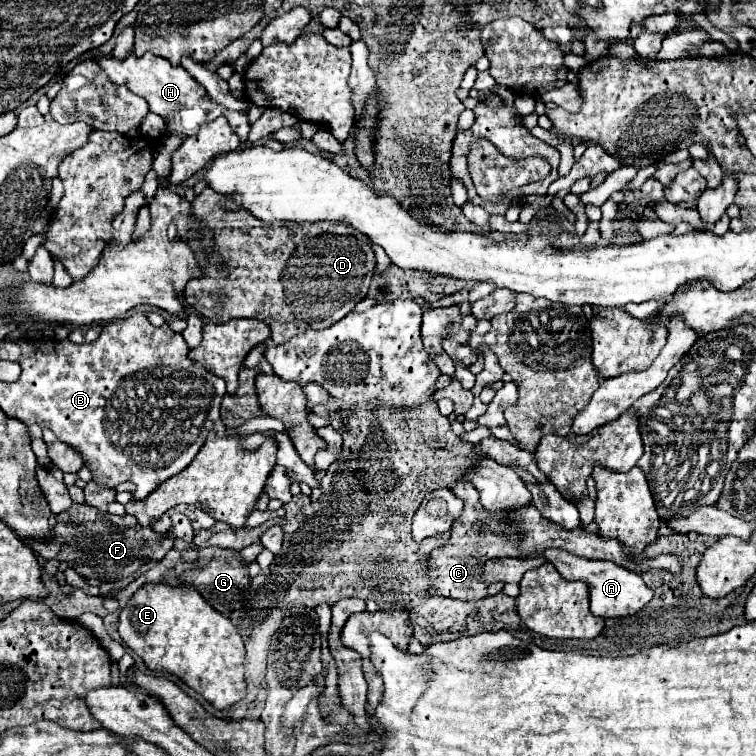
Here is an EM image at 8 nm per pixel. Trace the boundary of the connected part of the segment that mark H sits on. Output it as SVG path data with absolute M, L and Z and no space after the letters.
M128 53L126 59L116 59L114 55L102 55L96 61L104 69L104 73L108 75L108 79L112 83L126 85L132 93L144 97L148 101L148 105L150 105L150 111L166 119L166 127L170 131L176 131L176 133L180 133L184 137L196 135L202 125L214 121L220 115L224 115L228 119L228 123L230 123L230 129L236 131L236 135L242 141L248 139L248 131L250 131L248 117L236 113L236 111L228 111L228 109L222 111L222 107L218 103L212 103L208 99L204 87L200 87L200 83L196 83L196 79L192 79L186 69L172 67L168 63L168 59L156 57L152 53L144 53L142 57L136 57L134 53Z

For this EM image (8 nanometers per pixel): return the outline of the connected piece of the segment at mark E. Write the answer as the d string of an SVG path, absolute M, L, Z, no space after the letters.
M144 583L130 599L128 599L128 605L120 609L120 621L118 621L118 633L122 637L122 641L136 651L136 655L140 655L144 659L144 663L148 665L150 671L166 671L166 673L172 673L176 677L180 677L188 687L192 687L196 693L200 693L206 701L210 701L216 709L224 709L224 707L232 707L234 703L238 703L244 695L246 695L246 683L244 683L244 643L242 643L242 637L238 635L238 629L236 625L220 611L216 611L198 591L196 587L192 585L178 585L178 587L172 587L168 583Z

